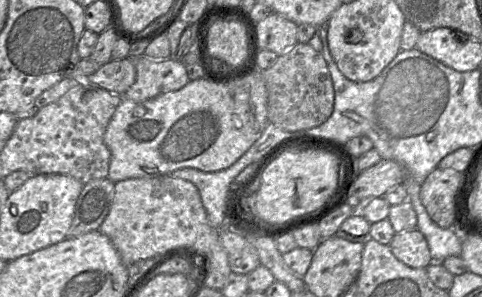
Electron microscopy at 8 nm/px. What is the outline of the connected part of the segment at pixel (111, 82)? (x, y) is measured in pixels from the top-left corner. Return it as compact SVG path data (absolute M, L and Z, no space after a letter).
M133 58L110 60L100 66L97 71L85 81L97 85L111 93L124 95L136 79L136 69Z

